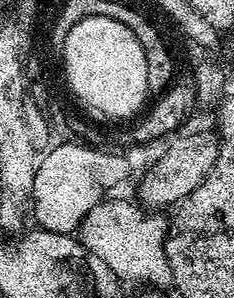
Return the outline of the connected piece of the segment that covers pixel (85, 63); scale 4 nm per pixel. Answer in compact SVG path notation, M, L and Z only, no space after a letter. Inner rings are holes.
M88 17L72 25L68 37L60 45L60 56L68 65L67 76L74 83L75 98L87 97L90 103L97 105L101 111L109 116L117 116L122 121L133 120L147 106L148 65L144 57L144 49L140 41L136 41L132 29L120 25L120 21L112 21L112 17Z

